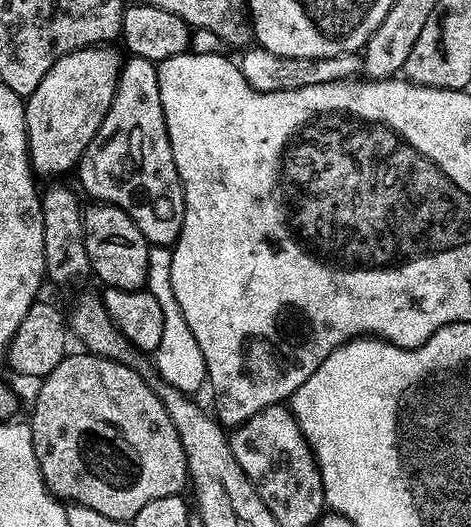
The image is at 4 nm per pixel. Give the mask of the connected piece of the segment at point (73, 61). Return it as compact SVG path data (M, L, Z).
M110 45L82 47L59 55L58 60L44 73L40 85L25 100L26 105L26 139L30 142L30 166L35 176L66 175L75 170L82 154L90 150L90 143L96 137L104 117L114 100L118 88L118 74L122 72L123 56L114 52Z

